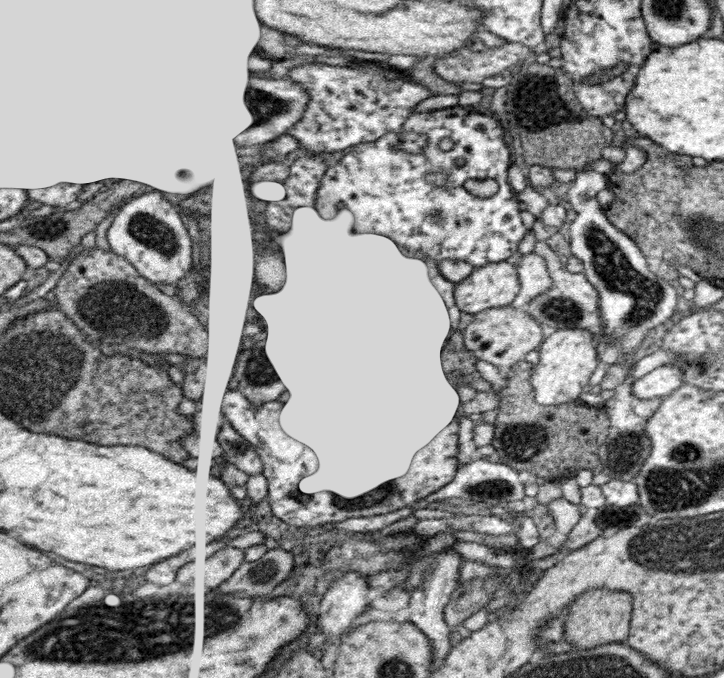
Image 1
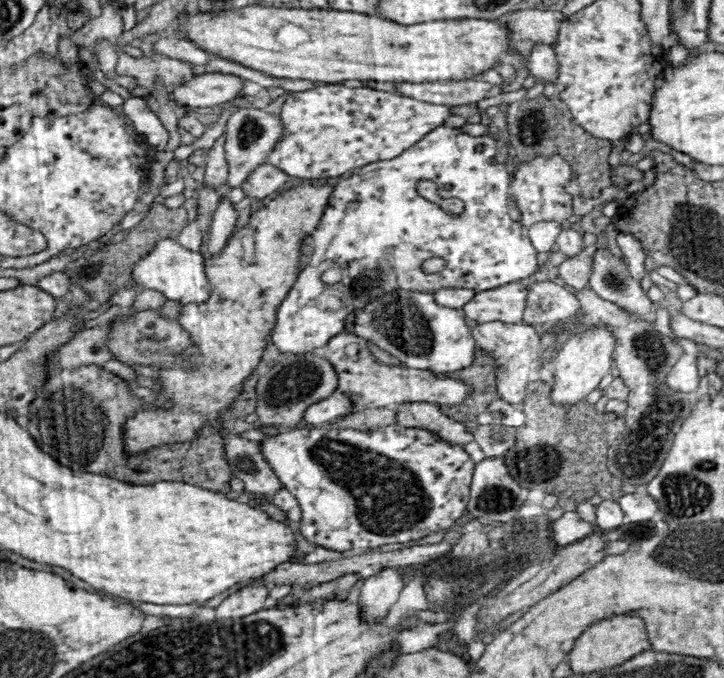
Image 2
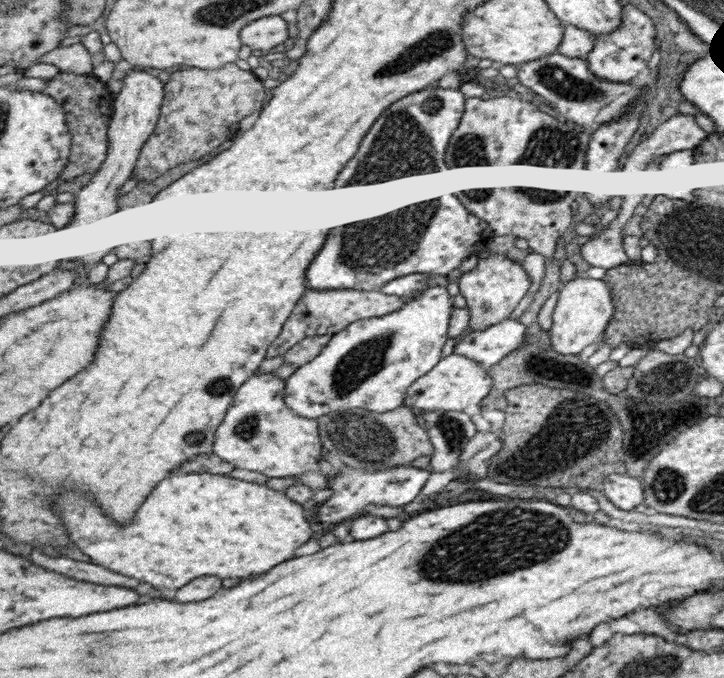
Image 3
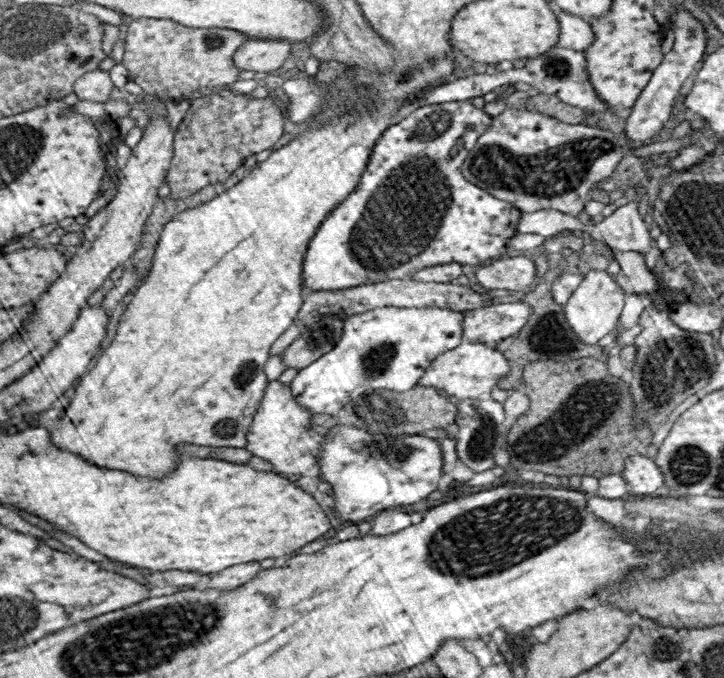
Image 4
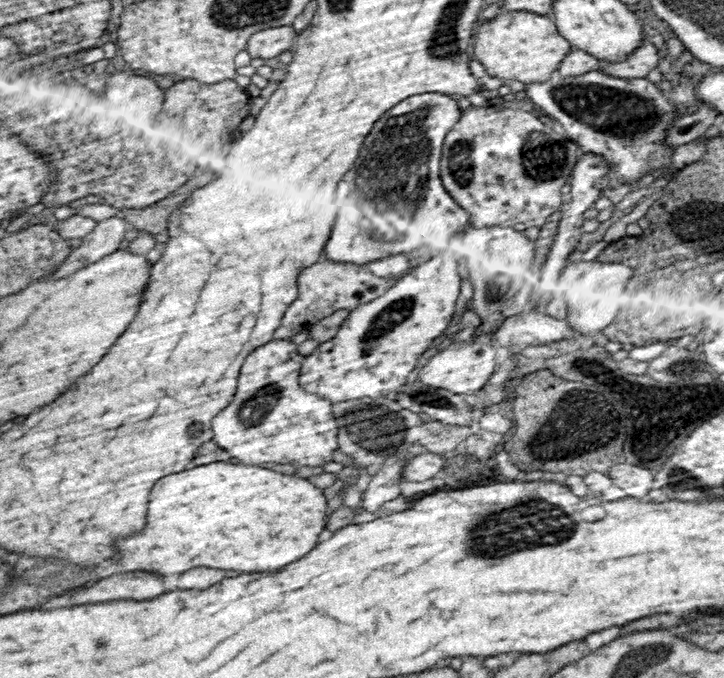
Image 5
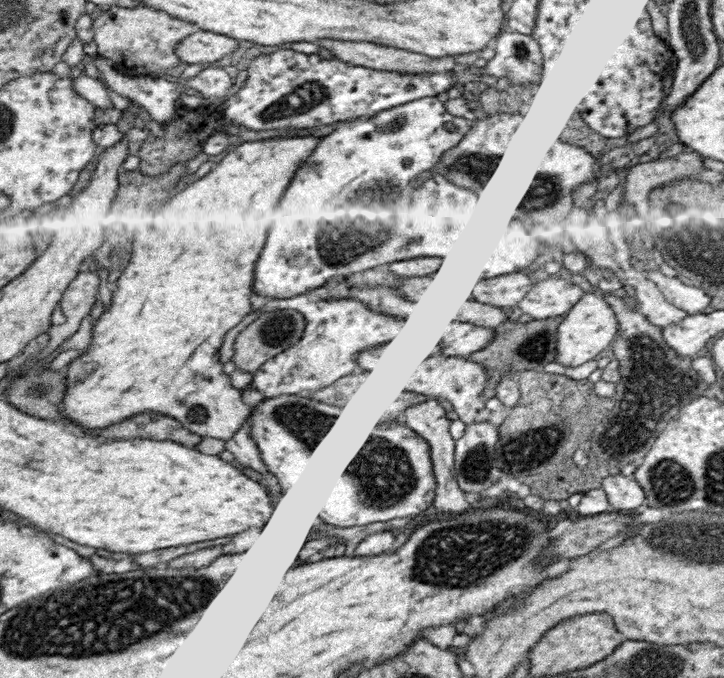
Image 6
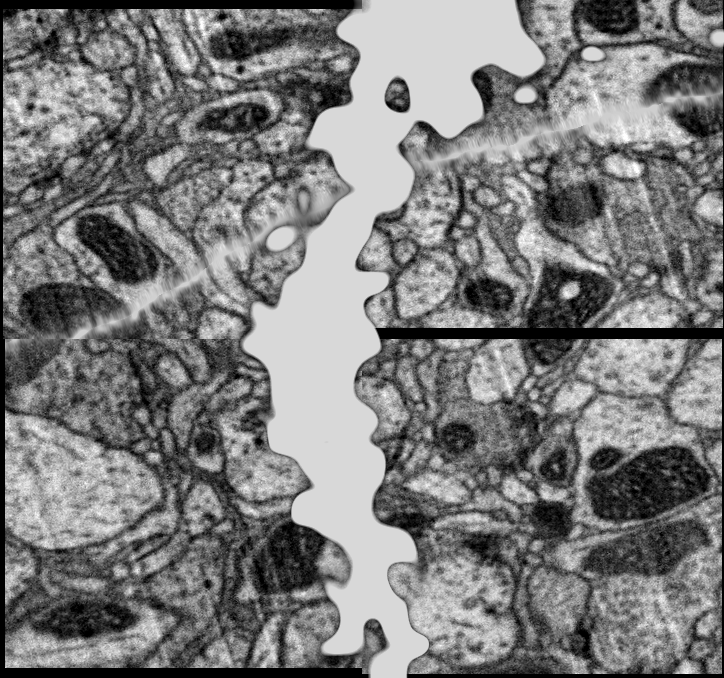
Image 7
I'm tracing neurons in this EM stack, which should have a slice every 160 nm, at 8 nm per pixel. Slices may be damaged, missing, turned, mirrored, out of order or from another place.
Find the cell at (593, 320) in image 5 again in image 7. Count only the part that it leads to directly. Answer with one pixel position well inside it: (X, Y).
(495, 368)

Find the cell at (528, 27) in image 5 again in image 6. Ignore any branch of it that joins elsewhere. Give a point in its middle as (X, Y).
(240, 0)

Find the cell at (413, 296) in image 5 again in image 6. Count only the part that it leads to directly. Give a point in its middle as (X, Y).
(336, 331)

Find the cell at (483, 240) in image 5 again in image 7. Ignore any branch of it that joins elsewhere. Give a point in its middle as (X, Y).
(423, 285)

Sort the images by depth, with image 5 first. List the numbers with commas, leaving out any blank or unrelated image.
5, 3, 4, 6, 2, 1, 7

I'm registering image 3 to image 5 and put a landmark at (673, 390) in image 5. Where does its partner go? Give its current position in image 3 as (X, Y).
(668, 400)

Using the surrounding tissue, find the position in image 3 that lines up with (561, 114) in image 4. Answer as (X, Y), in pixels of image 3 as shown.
(545, 110)

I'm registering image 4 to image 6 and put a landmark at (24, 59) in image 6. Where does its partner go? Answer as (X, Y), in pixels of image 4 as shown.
(57, 78)

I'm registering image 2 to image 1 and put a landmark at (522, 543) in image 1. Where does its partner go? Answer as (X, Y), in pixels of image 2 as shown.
(540, 561)

